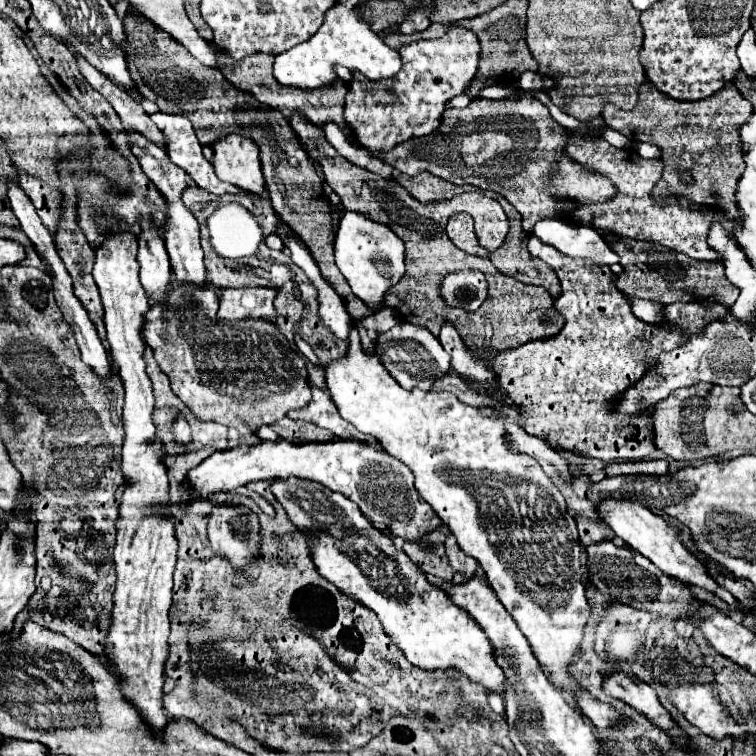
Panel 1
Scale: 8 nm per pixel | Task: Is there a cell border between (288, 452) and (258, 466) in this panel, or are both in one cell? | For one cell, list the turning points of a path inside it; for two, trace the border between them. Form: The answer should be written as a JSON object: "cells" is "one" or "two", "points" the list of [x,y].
{"cells":"one","points":[[273,462]]}

